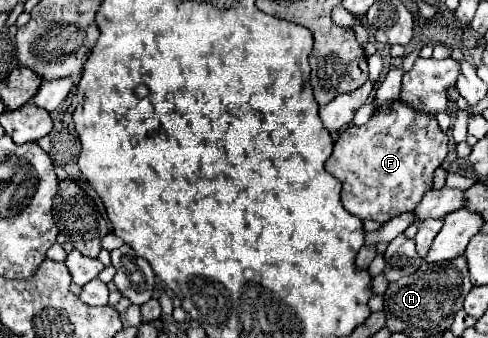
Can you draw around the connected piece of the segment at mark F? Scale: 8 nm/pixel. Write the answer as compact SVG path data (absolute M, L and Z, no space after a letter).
M395 100L379 106L367 124L349 126L337 138L325 168L341 180L341 202L347 212L361 220L385 224L403 212L415 210L423 194L433 188L433 172L447 156L447 142L435 118Z

